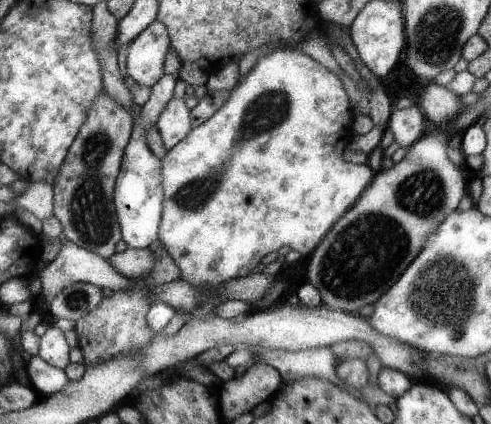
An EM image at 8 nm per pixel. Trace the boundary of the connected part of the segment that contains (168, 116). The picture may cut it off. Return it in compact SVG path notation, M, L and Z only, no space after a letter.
M173 98L159 116L157 127L169 151L176 146L194 127L191 110L183 99Z

